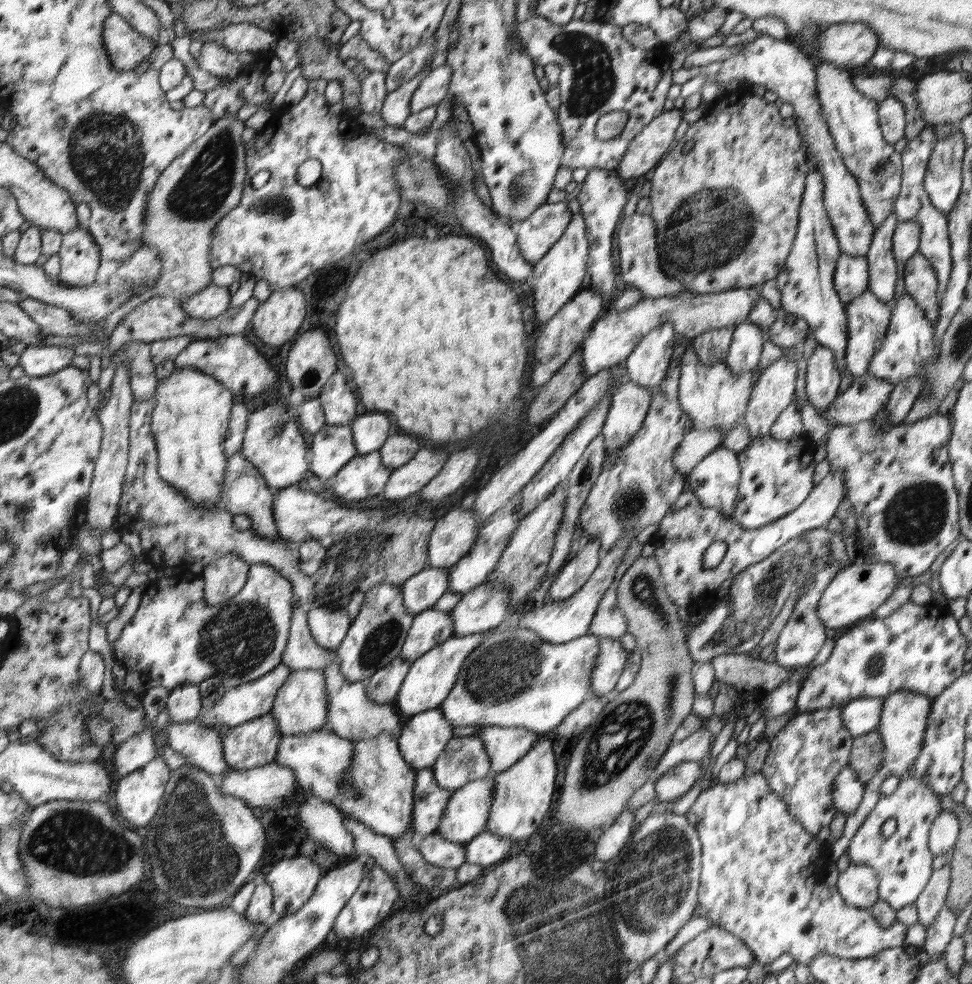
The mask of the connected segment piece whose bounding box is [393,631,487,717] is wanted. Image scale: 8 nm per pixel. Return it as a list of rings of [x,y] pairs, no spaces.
[[[486,631],[464,636],[453,635],[446,642],[426,652],[421,659],[414,661],[393,703],[400,715],[412,717],[432,708],[438,708],[445,702],[449,692],[455,687],[462,665],[471,652],[477,650],[477,646],[481,646],[485,636],[487,636]]]

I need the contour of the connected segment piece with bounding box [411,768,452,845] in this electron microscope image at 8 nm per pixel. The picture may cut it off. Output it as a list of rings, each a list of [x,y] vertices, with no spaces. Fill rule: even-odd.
[[[432,768],[422,769],[416,773],[415,808],[411,822],[415,845],[425,836],[436,832],[452,795],[452,792],[437,784]]]

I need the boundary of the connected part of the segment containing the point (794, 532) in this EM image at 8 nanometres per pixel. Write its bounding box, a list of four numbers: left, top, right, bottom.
[649,469,846,607]

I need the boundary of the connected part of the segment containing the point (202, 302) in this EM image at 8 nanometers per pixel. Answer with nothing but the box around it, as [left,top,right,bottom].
[181,284,233,320]

